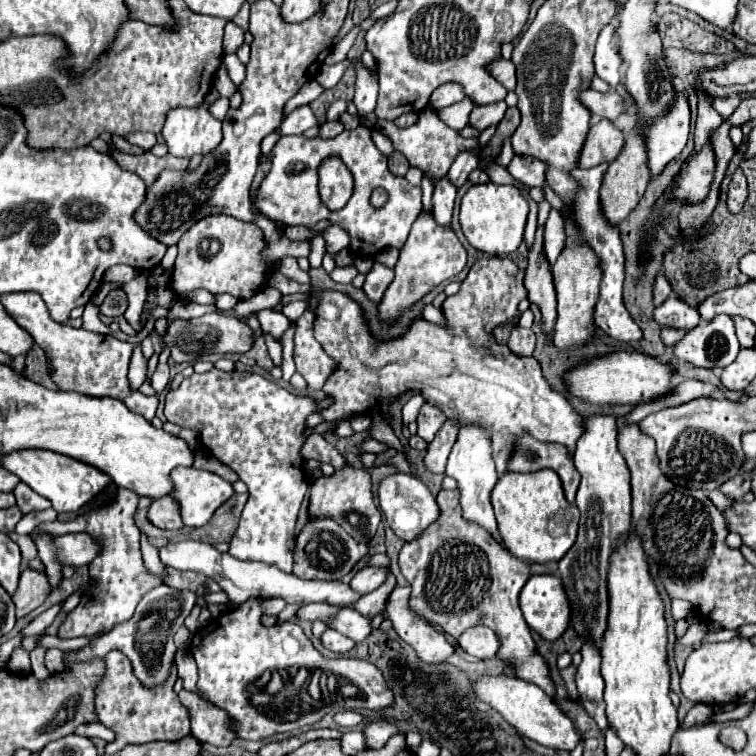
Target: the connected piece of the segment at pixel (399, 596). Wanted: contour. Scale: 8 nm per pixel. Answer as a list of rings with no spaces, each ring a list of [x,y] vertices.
[[[396,586],[386,602],[388,618],[392,620],[396,634],[416,650],[420,662],[432,666],[448,662],[454,654],[452,644],[446,640],[444,634],[436,632],[430,624],[426,624],[422,616],[408,610],[408,598],[410,586]]]

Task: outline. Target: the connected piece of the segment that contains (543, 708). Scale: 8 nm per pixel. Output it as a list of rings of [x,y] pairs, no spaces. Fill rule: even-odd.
[[[482,676],[478,680],[474,680],[472,686],[474,694],[478,694],[478,698],[482,698],[482,702],[488,702],[490,708],[498,710],[498,714],[502,714],[502,718],[516,728],[518,734],[522,734],[524,738],[530,738],[546,748],[554,748],[554,750],[574,750],[574,746],[580,740],[580,734],[576,732],[574,722],[552,702],[550,696],[544,694],[542,688],[538,688],[532,682],[520,680],[520,678],[510,678],[510,676]]]

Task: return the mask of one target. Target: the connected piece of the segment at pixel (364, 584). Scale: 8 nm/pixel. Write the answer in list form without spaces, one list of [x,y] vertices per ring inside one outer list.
[[[362,568],[350,580],[350,588],[360,596],[376,590],[386,580],[386,568]]]

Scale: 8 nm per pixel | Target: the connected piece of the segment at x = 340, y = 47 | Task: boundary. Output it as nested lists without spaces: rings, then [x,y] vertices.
[[[364,20],[362,24],[353,27],[353,29],[341,40],[341,42],[334,46],[324,63],[327,65],[334,65],[344,60],[360,31],[368,30],[372,24],[374,24],[374,20]]]

